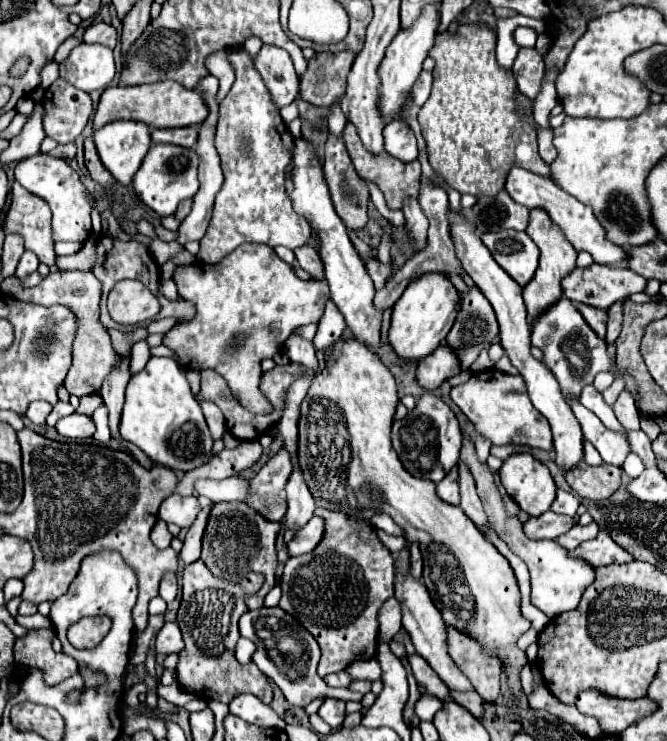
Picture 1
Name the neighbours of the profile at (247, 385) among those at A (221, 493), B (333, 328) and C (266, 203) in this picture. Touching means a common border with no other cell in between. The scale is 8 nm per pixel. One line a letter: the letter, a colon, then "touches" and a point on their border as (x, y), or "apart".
A: apart
B: touches (323, 309)
C: touches (235, 248)

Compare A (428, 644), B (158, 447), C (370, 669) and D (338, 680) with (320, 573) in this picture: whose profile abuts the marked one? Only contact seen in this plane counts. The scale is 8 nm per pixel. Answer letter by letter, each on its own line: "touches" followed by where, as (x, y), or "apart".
A: touches (394, 576)
B: apart
C: touches (359, 660)
D: touches (335, 672)

